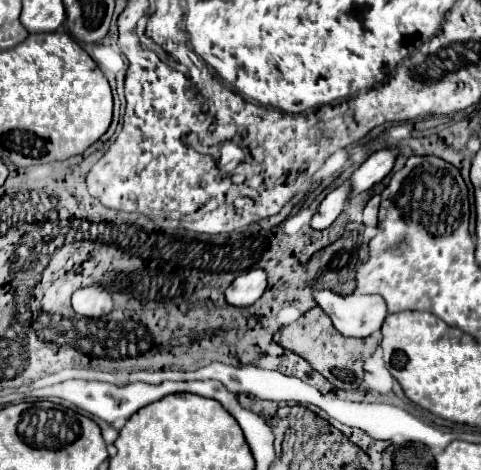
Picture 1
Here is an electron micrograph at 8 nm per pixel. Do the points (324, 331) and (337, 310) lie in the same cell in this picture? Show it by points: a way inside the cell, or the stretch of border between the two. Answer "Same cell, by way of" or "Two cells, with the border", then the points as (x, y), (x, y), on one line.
Two cells, with the border (317, 305), (332, 319), (332, 324), (340, 334), (343, 334), (345, 337), (367, 339)

